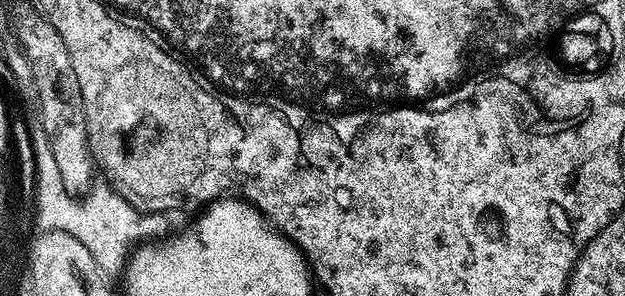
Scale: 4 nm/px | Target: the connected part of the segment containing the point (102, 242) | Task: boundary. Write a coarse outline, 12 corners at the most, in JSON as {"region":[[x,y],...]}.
{"region":[[26,125],[36,162],[36,221],[74,235],[109,275],[168,221],[139,213],[111,184],[84,198],[62,183],[50,139]]}

